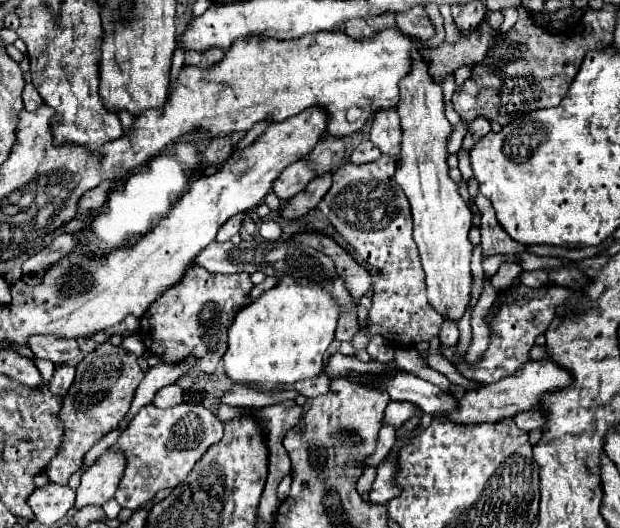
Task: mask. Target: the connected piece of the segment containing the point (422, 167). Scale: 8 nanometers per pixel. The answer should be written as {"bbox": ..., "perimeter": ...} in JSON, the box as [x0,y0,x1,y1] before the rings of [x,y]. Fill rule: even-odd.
{"bbox":[394,51,472,321],"perimeter":[[[416,51],[412,55],[412,71],[400,81],[400,103],[396,107],[402,121],[402,143],[394,181],[406,193],[412,209],[414,241],[426,271],[428,301],[440,315],[458,321],[470,301],[472,243],[468,231],[472,225],[472,213],[458,193],[458,185],[448,175],[446,157],[452,125],[444,115],[446,105],[442,99],[442,87],[430,77],[428,61]]]}

